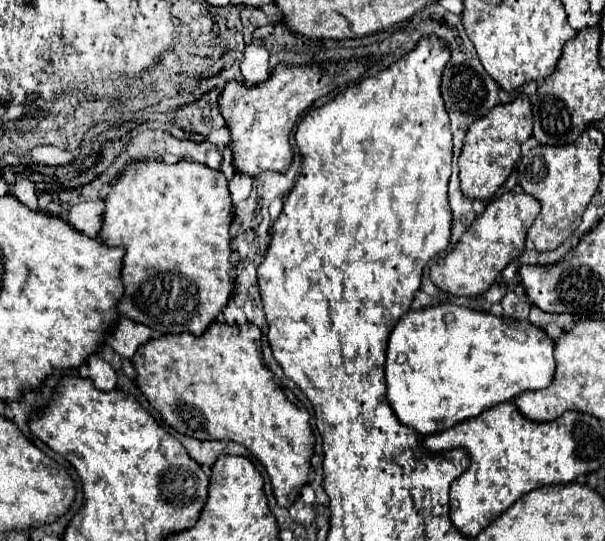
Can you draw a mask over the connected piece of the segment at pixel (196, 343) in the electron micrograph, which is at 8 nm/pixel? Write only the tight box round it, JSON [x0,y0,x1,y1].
[132,322,314,508]

